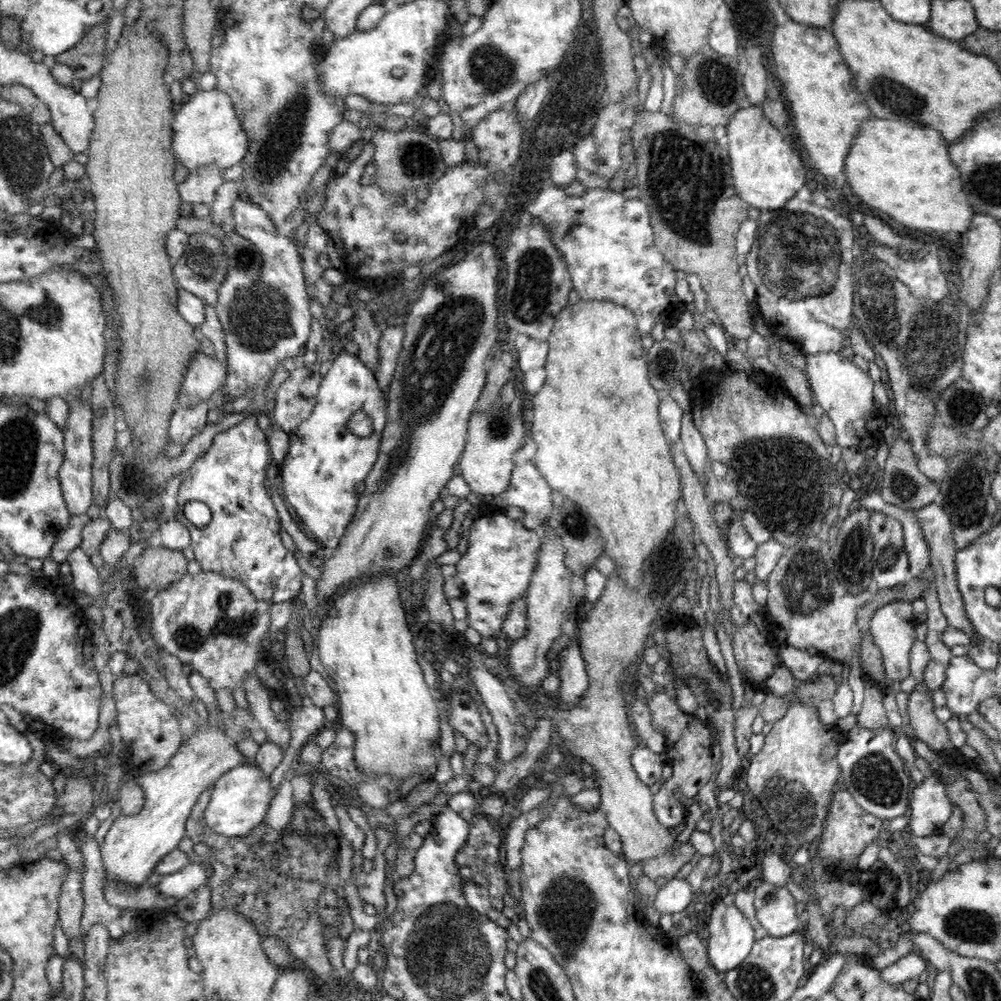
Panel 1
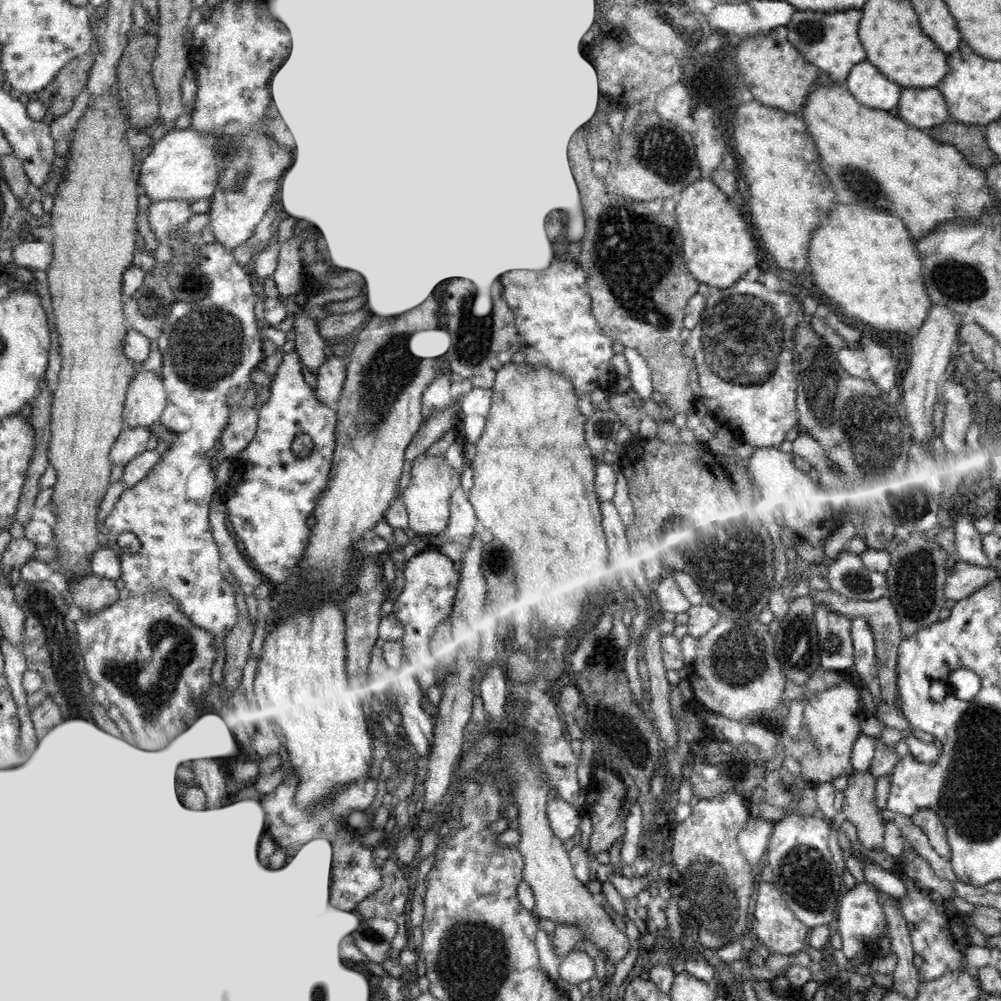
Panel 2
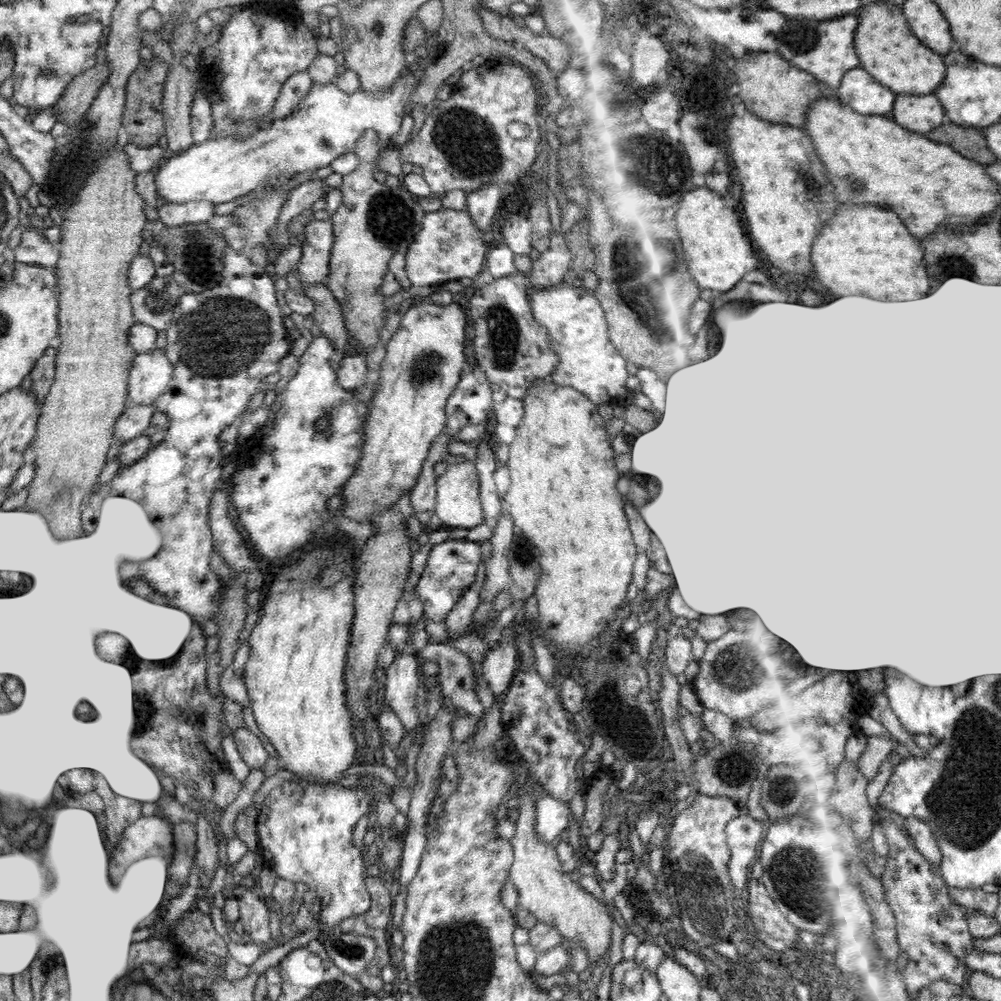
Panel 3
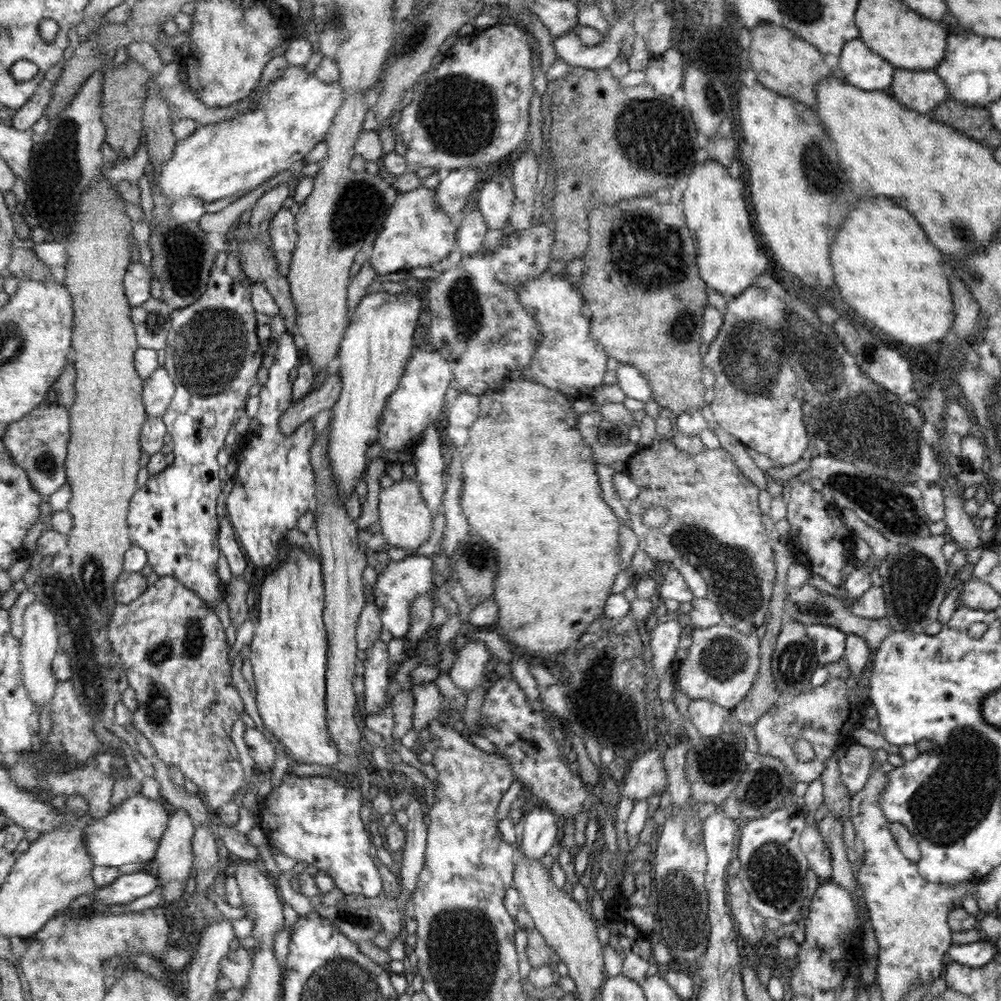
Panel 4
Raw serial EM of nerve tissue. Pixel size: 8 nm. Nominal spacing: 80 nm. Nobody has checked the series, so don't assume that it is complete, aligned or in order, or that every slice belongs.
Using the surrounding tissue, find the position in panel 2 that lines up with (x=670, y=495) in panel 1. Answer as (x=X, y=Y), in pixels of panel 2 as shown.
(x=594, y=551)

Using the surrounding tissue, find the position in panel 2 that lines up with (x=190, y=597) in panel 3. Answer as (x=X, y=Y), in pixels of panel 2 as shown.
(x=206, y=599)

